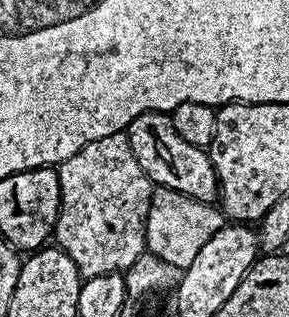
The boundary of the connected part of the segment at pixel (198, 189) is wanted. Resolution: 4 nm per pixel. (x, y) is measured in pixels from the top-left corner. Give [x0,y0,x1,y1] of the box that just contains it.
[124,113,218,201]

